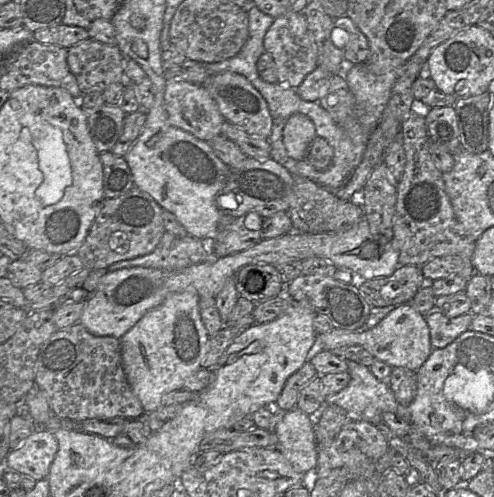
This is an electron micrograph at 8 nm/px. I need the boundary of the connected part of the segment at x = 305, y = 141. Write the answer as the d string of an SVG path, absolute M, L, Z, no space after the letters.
M294 113L287 118L283 127L283 144L286 152L294 160L306 158L316 132L312 120L301 113Z

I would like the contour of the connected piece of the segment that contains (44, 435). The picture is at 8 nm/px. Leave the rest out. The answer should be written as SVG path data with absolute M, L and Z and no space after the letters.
M38 429L9 452L6 468L39 481L47 477L57 451L58 443L53 432Z

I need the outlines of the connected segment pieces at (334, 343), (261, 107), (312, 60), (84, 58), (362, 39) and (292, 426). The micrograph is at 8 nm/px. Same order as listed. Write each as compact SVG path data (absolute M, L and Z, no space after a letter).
M410 303L396 306L372 329L348 331L331 328L326 333L317 334L316 340L320 341L323 349L327 351L350 345L360 345L369 351L376 360L383 361L391 367L407 368L415 372L427 360L433 349L426 316L415 310Z
M234 72L210 75L204 87L216 102L218 110L225 120L240 127L252 136L268 139L274 119L264 97L245 76Z
M289 13L274 18L264 37L264 49L275 62L277 82L293 89L318 66L317 46L303 13Z
M88 38L68 48L67 63L82 94L103 92L113 83L126 82L124 55L117 45L108 45Z
M344 15L334 18L334 26L345 30L349 35L349 39L344 47L339 48L343 51L342 70L348 69L349 65L365 63L369 56L368 40L353 21L347 15Z
M295 407L277 417L272 431L278 439L275 448L284 455L297 473L311 474L317 464L313 421L314 417L309 417Z

